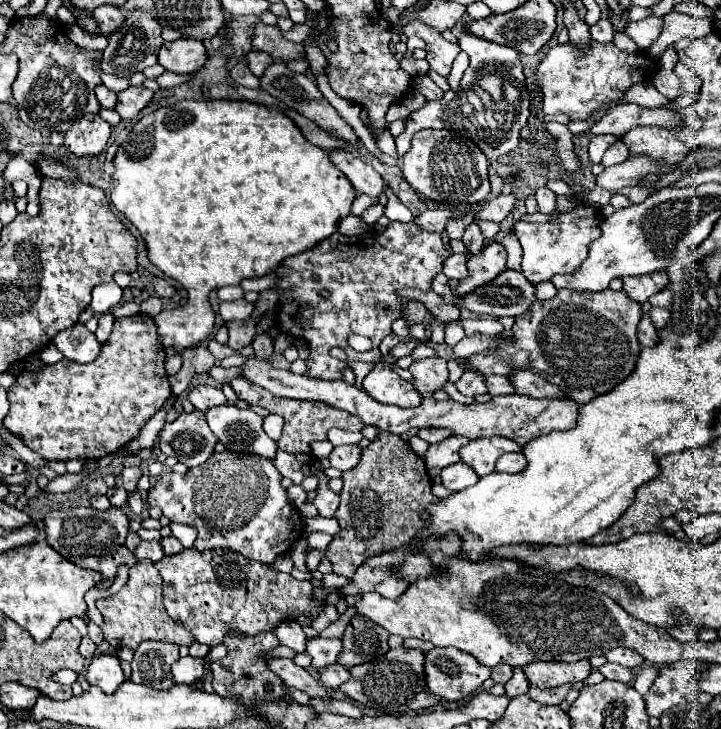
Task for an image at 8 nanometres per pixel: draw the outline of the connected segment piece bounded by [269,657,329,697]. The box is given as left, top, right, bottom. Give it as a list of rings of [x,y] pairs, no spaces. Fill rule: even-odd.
[[[275,657],[275,659],[269,661],[269,669],[277,677],[281,677],[285,685],[297,687],[297,689],[305,691],[309,697],[329,697],[327,689],[323,685],[319,685],[319,681],[307,669],[295,665],[291,659]]]

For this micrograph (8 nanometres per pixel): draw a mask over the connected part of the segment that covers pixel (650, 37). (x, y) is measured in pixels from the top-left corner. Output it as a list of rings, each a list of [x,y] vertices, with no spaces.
[[[647,17],[641,21],[633,21],[625,33],[639,45],[639,49],[649,49],[663,29],[663,17]]]

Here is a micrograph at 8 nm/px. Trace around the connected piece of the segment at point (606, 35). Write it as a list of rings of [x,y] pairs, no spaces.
[[[601,19],[597,21],[593,27],[591,27],[591,37],[593,41],[599,41],[599,43],[613,43],[613,25],[609,19]]]

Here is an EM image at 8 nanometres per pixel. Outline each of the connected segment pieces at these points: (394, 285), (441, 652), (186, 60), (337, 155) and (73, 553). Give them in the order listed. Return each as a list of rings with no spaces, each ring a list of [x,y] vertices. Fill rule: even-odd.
[[[413,221],[409,223],[389,223],[389,227],[383,233],[367,231],[359,237],[345,237],[341,233],[335,233],[327,241],[321,241],[321,245],[315,245],[315,249],[309,249],[301,255],[287,257],[285,263],[281,263],[275,273],[275,287],[281,289],[279,293],[279,315],[277,315],[277,327],[281,333],[287,333],[293,339],[303,339],[309,343],[309,359],[307,363],[307,377],[315,379],[343,379],[343,369],[349,365],[345,361],[333,359],[329,355],[331,347],[343,347],[349,361],[365,361],[375,365],[381,359],[379,343],[391,333],[391,323],[405,315],[405,305],[409,299],[403,299],[397,291],[403,287],[411,289],[431,289],[431,281],[437,273],[443,269],[443,261],[449,257],[449,251],[443,245],[443,239],[439,233],[427,233],[421,231]],[[327,289],[331,297],[327,301],[319,299],[319,291]],[[351,335],[365,335],[373,341],[373,349],[359,353],[347,345],[347,339]]]
[[[433,647],[425,655],[425,673],[433,695],[439,695],[443,701],[459,701],[477,691],[491,675],[491,669],[479,665],[469,653],[453,647]]]
[[[177,39],[171,43],[163,43],[157,55],[159,65],[165,67],[165,71],[177,73],[177,75],[189,75],[199,71],[207,61],[207,51],[201,41],[195,39]]]
[[[329,151],[329,157],[335,163],[335,167],[341,169],[347,175],[347,179],[355,185],[357,193],[377,197],[379,203],[386,206],[388,198],[385,191],[389,185],[371,165],[363,163],[359,157],[355,157],[349,151]]]
[[[75,507],[75,509],[63,509],[63,511],[53,511],[45,517],[45,533],[47,533],[47,543],[61,553],[67,561],[93,569],[103,575],[101,583],[97,585],[99,589],[107,589],[109,583],[115,579],[117,567],[121,563],[133,565],[137,559],[135,555],[125,547],[125,537],[129,529],[129,519],[127,515],[111,507],[107,511],[97,511],[91,507]]]

